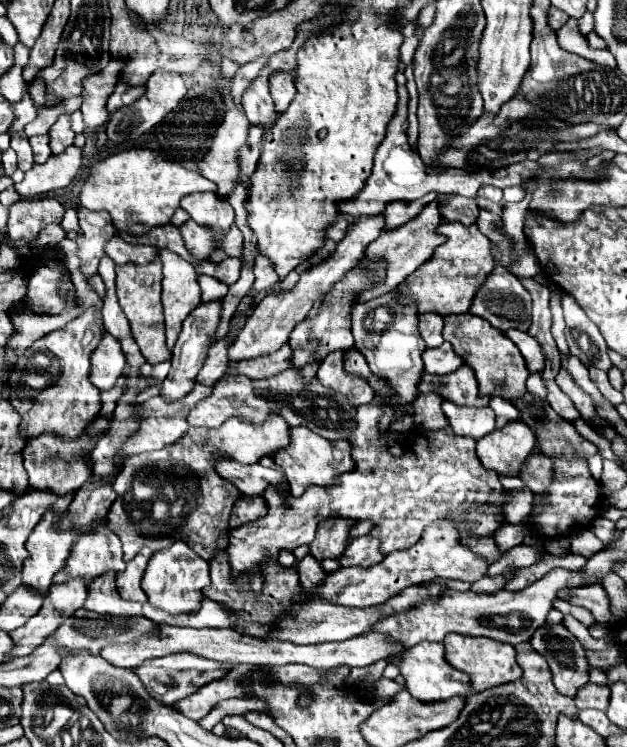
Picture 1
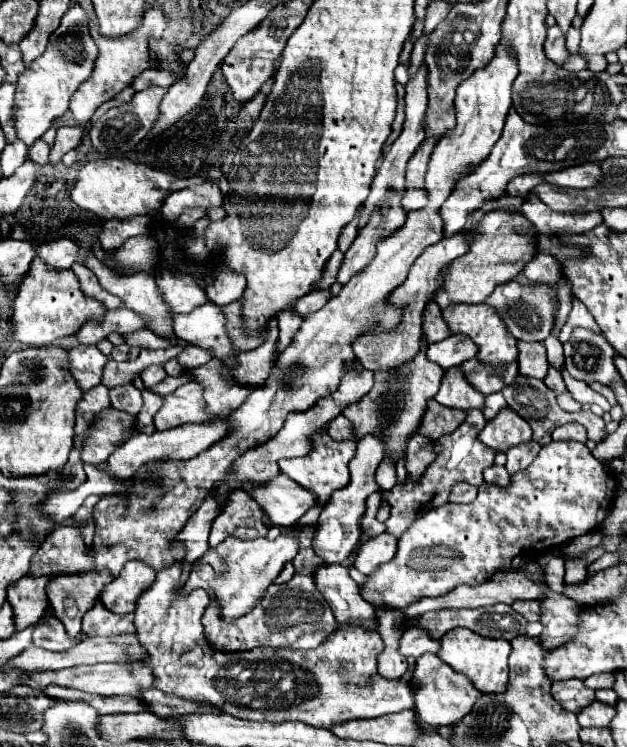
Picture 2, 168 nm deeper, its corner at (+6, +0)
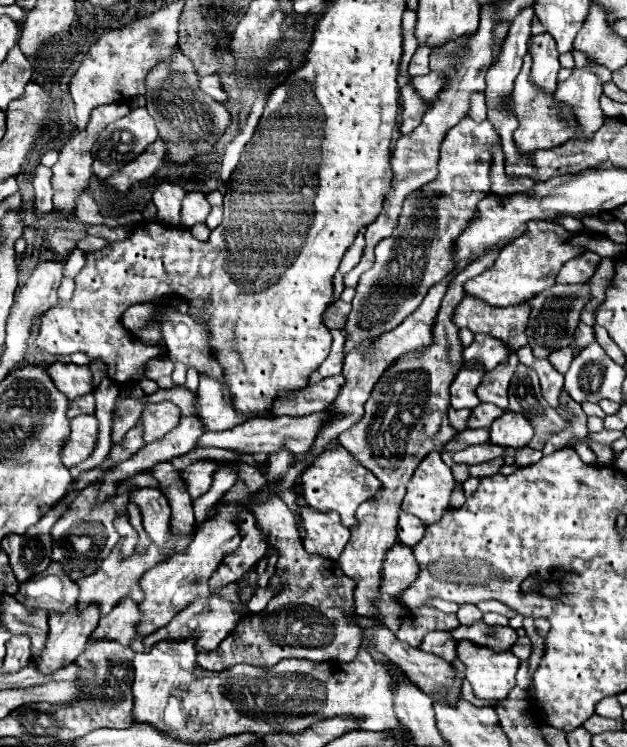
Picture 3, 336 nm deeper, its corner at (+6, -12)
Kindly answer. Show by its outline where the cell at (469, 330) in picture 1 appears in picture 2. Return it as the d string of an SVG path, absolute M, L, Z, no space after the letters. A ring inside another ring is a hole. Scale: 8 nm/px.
M450 304L448 308L442 310L442 314L454 334L460 334L460 332L468 334L478 344L480 362L490 364L490 366L504 366L504 364L510 364L512 360L516 360L518 340L508 332L508 326L500 320L500 314L496 312L496 308L492 308L488 304Z

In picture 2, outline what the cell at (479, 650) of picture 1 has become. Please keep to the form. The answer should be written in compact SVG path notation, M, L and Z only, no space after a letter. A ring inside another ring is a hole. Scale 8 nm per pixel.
M456 628L456 630L448 632L440 640L440 644L442 644L442 648L440 648L438 656L446 664L450 664L456 672L468 676L480 692L484 692L484 694L504 692L504 688L508 684L508 656L510 656L510 650L512 650L508 640L484 638L480 634L468 632L468 628Z

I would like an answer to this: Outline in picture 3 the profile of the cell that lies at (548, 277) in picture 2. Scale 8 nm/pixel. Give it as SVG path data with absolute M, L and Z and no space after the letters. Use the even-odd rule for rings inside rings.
M586 250L580 256L568 260L568 264L562 266L562 270L556 276L556 284L582 284L584 280L588 280L594 274L596 264L600 262L600 256Z

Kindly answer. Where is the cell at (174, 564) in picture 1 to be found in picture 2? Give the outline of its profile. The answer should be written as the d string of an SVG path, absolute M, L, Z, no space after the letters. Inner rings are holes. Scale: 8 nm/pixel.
M174 562L158 570L156 582L140 596L138 606L134 610L136 636L140 636L140 644L144 644L148 652L144 664L148 664L152 668L152 674L156 676L154 688L164 690L164 694L174 694L178 698L196 704L208 704L224 714L232 714L242 720L262 720L262 722L298 720L320 728L330 728L350 718L378 718L412 708L412 684L400 678L388 680L378 672L378 656L384 644L380 634L374 630L372 632L360 628L336 630L316 650L288 650L288 648L254 648L246 652L210 650L200 622L206 606L210 604L210 598L204 590L194 590L190 596L176 594L176 584L180 574L182 574L180 562Z

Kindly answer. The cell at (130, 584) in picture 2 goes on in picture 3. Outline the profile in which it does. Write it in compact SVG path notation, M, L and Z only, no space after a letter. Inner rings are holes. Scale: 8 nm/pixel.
M122 598L108 616L102 616L94 636L108 636L110 640L120 640L134 650L144 650L144 638L138 634L138 622L142 620L142 610L132 598Z

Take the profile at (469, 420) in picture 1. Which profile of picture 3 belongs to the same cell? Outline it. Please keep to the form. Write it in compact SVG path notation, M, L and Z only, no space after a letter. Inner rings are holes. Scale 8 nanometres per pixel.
M462 368L454 382L450 384L450 406L454 410L460 410L460 408L468 408L468 410L474 410L480 400L476 396L476 386L480 384L484 376L484 370L478 370L478 368Z

